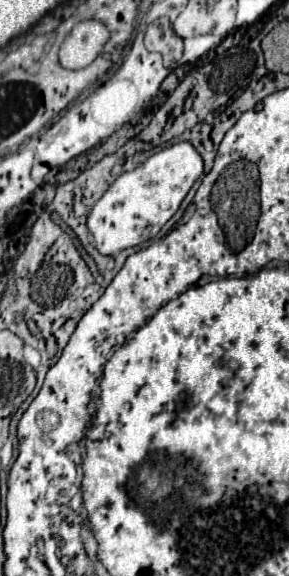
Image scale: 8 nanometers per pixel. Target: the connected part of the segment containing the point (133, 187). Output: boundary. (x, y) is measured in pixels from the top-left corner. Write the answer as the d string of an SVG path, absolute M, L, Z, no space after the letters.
M190 143L166 147L148 157L134 171L122 173L88 213L88 229L96 249L102 255L112 255L156 237L162 225L178 211L182 199L202 173L202 157Z

